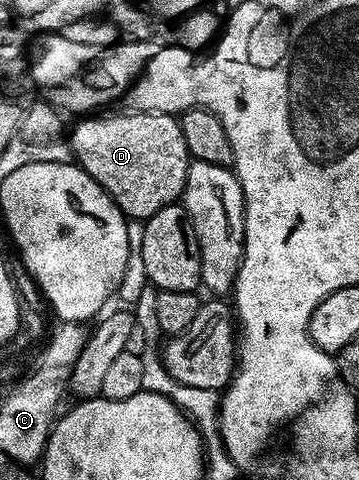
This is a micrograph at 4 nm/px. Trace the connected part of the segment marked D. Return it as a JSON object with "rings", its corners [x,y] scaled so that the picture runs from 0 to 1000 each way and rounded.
{"rings":[[[343,233],[312,246],[242,242],[192,271],[192,302],[206,335],[267,383],[306,404],[331,435],[365,458],[407,458],[448,433],[501,419],[515,375],[526,323],[515,308],[515,283],[504,283],[499,248],[485,238],[412,238],[407,233]]]}

